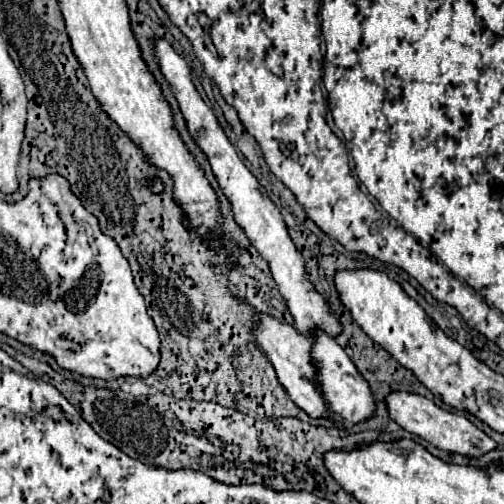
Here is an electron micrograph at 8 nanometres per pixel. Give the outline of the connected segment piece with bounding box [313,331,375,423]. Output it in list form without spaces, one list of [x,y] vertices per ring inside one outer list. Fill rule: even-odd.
[[[315,331],[313,335],[313,361],[319,367],[317,377],[331,413],[339,415],[347,423],[361,423],[375,415],[375,397],[369,383],[363,379],[363,375],[359,375],[357,367],[351,363],[347,353],[335,343],[335,339],[323,335],[321,331]]]

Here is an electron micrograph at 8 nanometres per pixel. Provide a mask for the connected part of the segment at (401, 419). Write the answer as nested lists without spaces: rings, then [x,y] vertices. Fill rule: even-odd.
[[[397,391],[395,395],[387,397],[387,407],[391,419],[401,425],[405,431],[419,435],[427,443],[431,443],[437,449],[443,449],[447,453],[459,453],[467,457],[481,457],[493,449],[497,449],[497,443],[485,435],[481,429],[477,429],[467,417],[455,415],[451,411],[439,409],[433,401],[421,397],[421,395],[407,395],[405,391]]]

